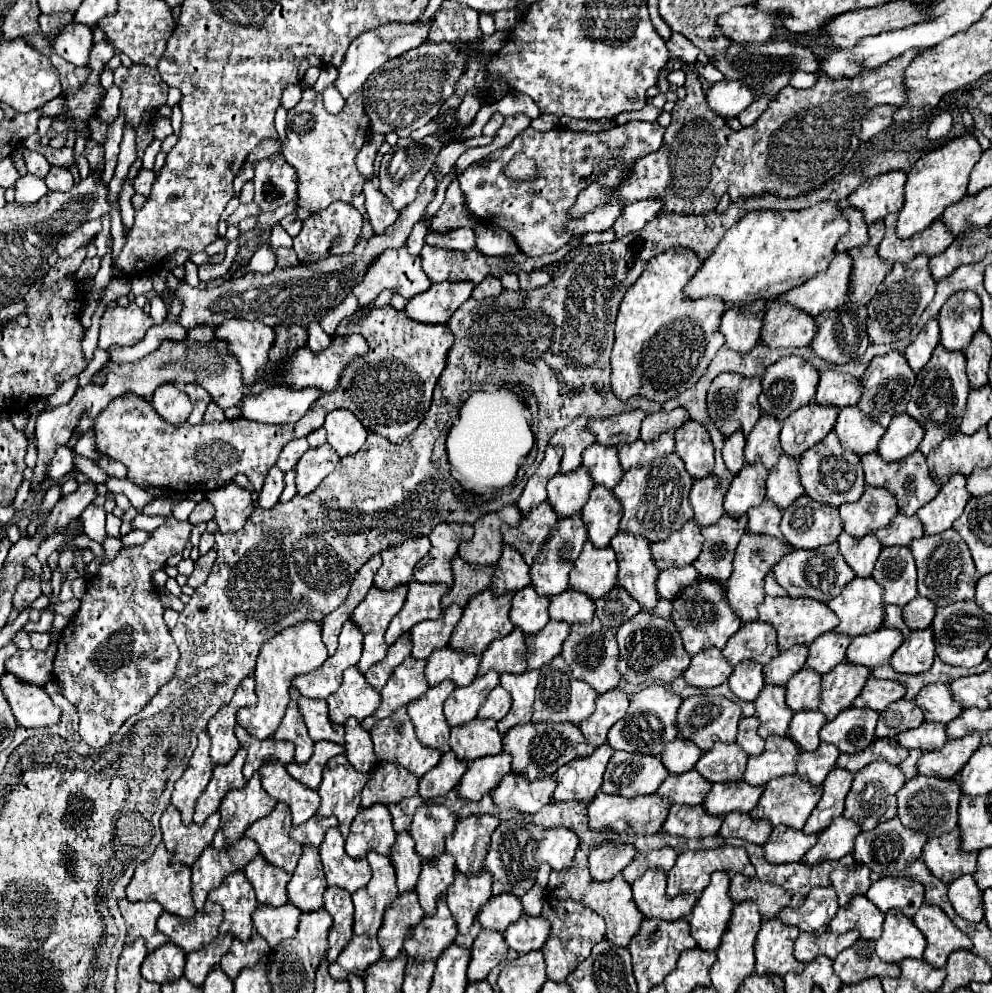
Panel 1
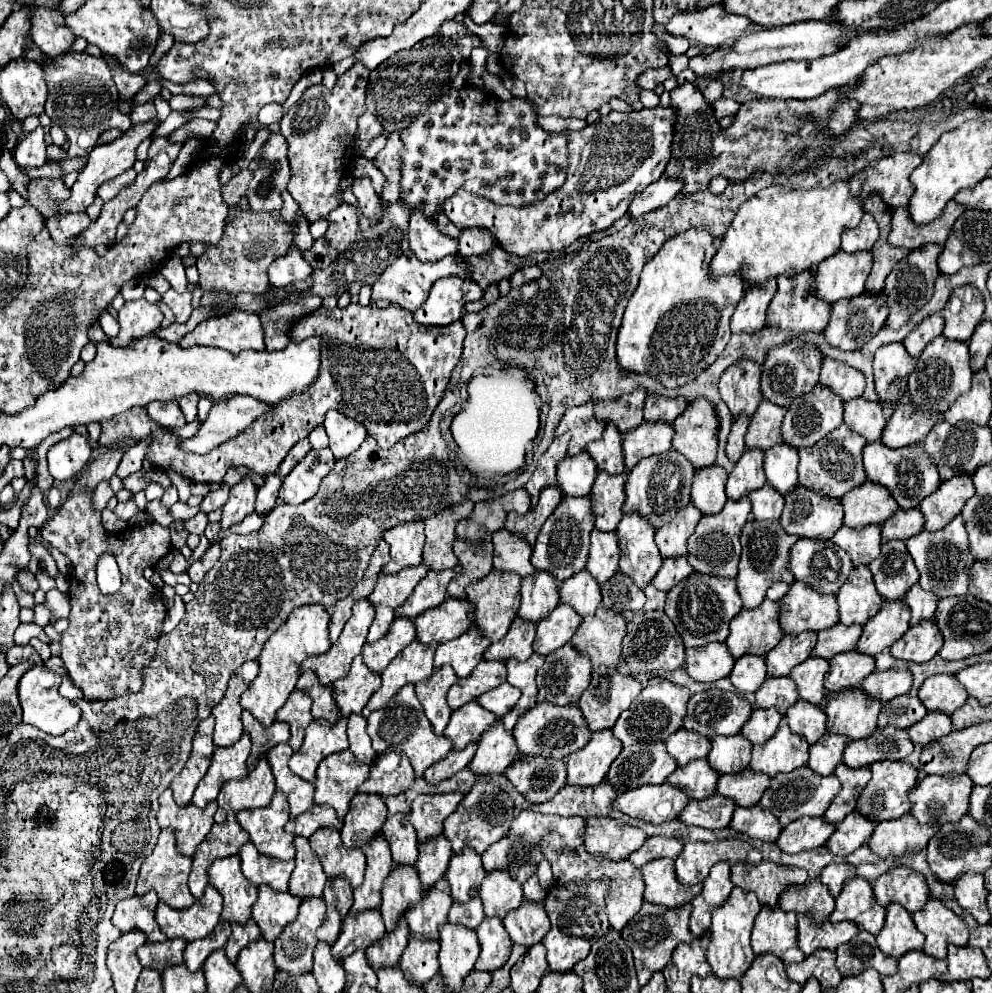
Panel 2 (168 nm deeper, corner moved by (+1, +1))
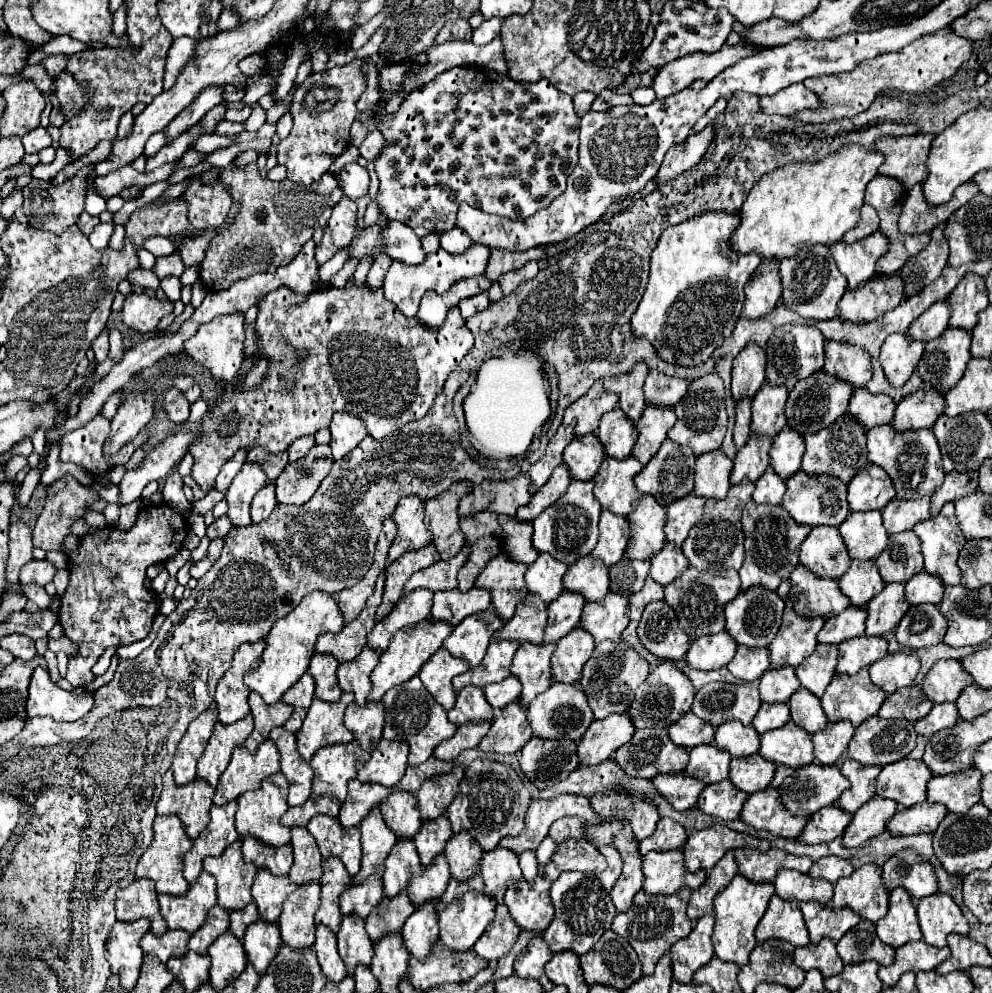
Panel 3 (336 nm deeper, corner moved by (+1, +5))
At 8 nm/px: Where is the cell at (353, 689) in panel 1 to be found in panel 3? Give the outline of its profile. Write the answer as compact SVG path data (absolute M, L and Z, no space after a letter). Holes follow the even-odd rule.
M364 647L362 653L352 659L352 661L344 661L338 667L338 683L342 691L350 691L356 695L356 701L360 701L360 705L366 703L366 697L372 689L372 681L370 681L370 673L376 667L378 659L382 653L378 653L372 647Z

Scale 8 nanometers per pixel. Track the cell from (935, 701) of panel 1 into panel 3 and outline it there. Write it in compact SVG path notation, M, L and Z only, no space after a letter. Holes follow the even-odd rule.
M956 659L936 661L924 677L922 689L932 703L954 703L964 687L972 685L970 673Z

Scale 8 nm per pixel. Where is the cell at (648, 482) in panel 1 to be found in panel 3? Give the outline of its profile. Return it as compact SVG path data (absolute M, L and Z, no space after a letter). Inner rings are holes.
M666 439L664 445L658 449L656 457L652 457L644 465L644 469L636 475L634 479L636 487L640 493L654 495L662 505L670 505L672 501L694 491L694 461L696 461L696 455L692 453L690 447L684 447Z

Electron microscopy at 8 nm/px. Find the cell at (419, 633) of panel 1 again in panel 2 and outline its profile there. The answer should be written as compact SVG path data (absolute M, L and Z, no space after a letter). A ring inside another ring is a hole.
M446 599L436 609L430 609L414 619L416 641L444 643L460 637L472 623L472 605L466 599Z

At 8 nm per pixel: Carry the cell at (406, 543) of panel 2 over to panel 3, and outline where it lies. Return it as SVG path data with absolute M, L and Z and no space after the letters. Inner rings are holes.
M420 495L400 497L392 517L398 525L398 535L388 553L390 561L396 561L406 551L422 549L432 541L432 531L424 525L424 501Z

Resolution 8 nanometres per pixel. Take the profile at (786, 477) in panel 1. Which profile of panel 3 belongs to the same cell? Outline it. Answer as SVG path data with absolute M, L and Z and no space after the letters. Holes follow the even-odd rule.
M784 427L776 435L774 445L770 449L770 465L782 479L788 479L792 477L792 473L800 469L802 453L804 453L804 437L794 429Z

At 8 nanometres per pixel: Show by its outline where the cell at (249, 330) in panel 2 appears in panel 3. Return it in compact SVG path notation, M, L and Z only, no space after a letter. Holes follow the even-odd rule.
M232 313L232 315L218 315L210 323L204 323L198 327L196 335L190 337L184 347L194 357L198 363L202 363L216 381L230 381L242 361L244 361L244 315L242 313Z

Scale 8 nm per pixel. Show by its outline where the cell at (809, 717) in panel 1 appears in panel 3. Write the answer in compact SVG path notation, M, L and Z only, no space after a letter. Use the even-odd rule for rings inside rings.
M800 687L788 701L790 705L790 713L792 713L792 721L800 727L804 727L808 733L816 733L820 729L824 729L824 725L828 723L828 719L824 717L820 699L810 693L808 689Z

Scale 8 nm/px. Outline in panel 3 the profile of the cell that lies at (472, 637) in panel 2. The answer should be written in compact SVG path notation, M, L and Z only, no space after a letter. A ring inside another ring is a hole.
M492 609L468 615L444 639L444 649L448 649L454 657L464 657L470 667L476 667L484 659L494 631L498 631L502 625L504 621Z

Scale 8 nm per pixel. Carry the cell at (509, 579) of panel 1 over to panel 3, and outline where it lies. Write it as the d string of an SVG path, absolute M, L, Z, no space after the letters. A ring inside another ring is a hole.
M498 515L498 523L506 533L504 551L524 565L532 565L538 557L538 551L532 547L532 523L518 521L508 515Z

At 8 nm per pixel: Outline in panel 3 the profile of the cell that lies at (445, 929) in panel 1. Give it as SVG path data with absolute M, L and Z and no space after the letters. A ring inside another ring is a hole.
M440 853L432 861L432 865L424 867L420 875L410 879L410 883L406 887L408 897L412 899L412 903L416 907L420 907L426 901L434 901L440 905L440 899L442 899L442 893L448 885L448 879L450 879L448 863L446 863L446 857Z

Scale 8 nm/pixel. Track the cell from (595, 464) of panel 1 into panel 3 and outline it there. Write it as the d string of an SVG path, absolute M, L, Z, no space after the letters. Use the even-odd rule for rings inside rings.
M616 407L610 413L602 415L598 439L602 441L602 445L606 445L606 455L624 459L630 455L638 439L638 431L636 425L626 417L626 413L620 407Z

